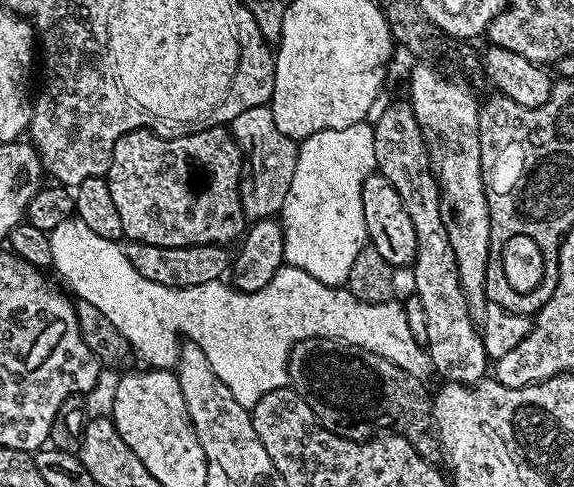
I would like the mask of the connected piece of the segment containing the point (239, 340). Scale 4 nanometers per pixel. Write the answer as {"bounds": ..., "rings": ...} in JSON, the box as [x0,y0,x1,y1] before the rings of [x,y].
{"bounds":[49,217,433,408],"rings":[[[74,217],[66,219],[49,234],[51,267],[56,271],[54,274],[76,300],[84,299],[89,301],[89,305],[94,305],[107,318],[109,325],[121,333],[132,352],[147,362],[144,364],[148,368],[174,368],[179,361],[179,335],[184,335],[184,340],[195,343],[201,353],[205,353],[213,373],[217,373],[231,396],[245,408],[255,407],[257,401],[265,397],[265,393],[273,393],[273,389],[288,386],[287,362],[291,356],[291,347],[303,339],[338,339],[349,347],[377,353],[418,379],[427,381],[433,375],[431,359],[425,347],[413,339],[402,302],[362,303],[353,297],[351,291],[343,287],[330,287],[315,277],[309,277],[309,273],[303,269],[286,265],[273,273],[273,281],[269,281],[265,289],[257,289],[253,293],[239,291],[235,286],[217,279],[205,285],[193,285],[189,289],[173,289],[157,285],[157,281],[145,281],[145,277],[141,277],[141,273],[129,265],[129,257],[125,257],[122,246],[114,239],[97,237],[97,233],[93,233],[85,221]]]}

